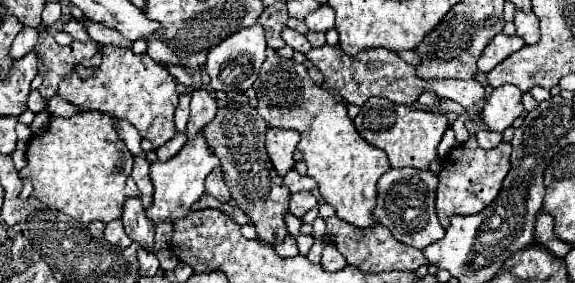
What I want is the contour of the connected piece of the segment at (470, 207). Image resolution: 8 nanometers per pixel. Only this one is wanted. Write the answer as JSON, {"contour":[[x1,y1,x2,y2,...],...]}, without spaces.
{"contour":[[470,137,466,143,456,145,448,151,448,155,442,159,442,169,438,173,438,189,436,189,436,213,438,213,442,227,448,227,448,217,452,217,452,215,474,215,494,201,496,193,500,191,502,179,506,177,506,173,510,169,510,153,512,153,512,145,504,143,504,141,496,149,484,151,476,143,476,137]]}

